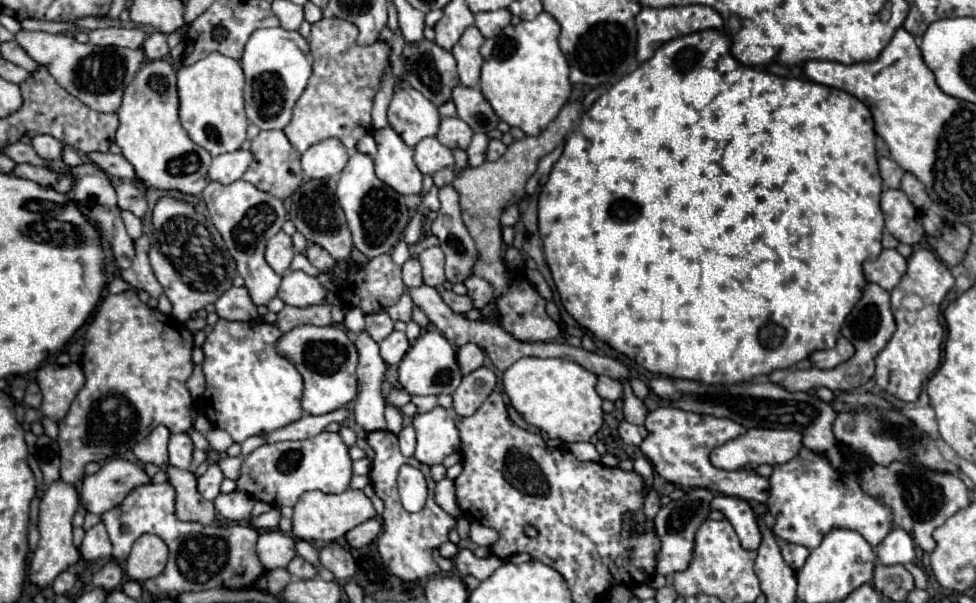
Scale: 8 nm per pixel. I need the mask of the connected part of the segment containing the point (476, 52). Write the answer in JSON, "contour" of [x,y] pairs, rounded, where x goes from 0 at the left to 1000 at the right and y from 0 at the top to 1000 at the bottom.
{"contour":[[[482,43],[475,50],[473,63],[463,80],[463,90],[469,103],[469,123],[471,136],[475,143],[490,143],[492,136],[492,113],[494,113],[494,93],[492,76],[496,73],[496,60],[488,43]]]}

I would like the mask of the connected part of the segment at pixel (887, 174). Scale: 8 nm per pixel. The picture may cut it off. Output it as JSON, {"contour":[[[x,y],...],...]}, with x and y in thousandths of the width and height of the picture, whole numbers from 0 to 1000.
{"contour":[[[902,259],[900,279],[902,279],[902,292],[906,299],[906,312],[922,312],[922,295],[924,295],[926,282],[914,262]]]}

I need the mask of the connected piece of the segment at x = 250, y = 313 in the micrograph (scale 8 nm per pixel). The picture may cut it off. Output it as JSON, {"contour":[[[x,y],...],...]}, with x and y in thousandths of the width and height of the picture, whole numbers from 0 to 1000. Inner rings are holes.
{"contour":[[[238,474],[236,481],[232,481],[221,501],[221,521],[230,531],[248,531],[248,534],[256,534],[256,531],[262,531],[264,527],[264,517],[262,517],[262,507],[258,504],[256,498],[256,488],[254,481],[248,474],[248,478],[242,478]]]}

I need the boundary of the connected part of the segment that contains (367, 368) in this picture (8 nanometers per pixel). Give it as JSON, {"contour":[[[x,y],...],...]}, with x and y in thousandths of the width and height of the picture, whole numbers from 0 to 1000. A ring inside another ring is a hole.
{"contour":[[[369,551],[365,557],[365,577],[369,587],[367,600],[367,637],[369,650],[363,670],[363,690],[371,713],[395,713],[393,693],[393,657],[391,657],[391,633],[395,604],[387,584],[387,570],[375,554]]]}

